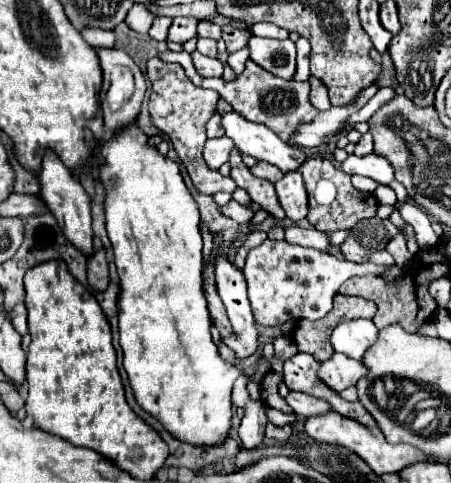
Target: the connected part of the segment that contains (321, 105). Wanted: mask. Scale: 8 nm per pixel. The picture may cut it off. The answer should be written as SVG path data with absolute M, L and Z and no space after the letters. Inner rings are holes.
M310 77L308 81L310 81L310 87L312 87L312 91L310 91L310 101L312 101L312 105L314 105L318 111L326 111L328 107L332 107L332 105L330 105L330 97L328 97L328 93L326 93L326 85L322 85L322 81L318 81L316 77Z

